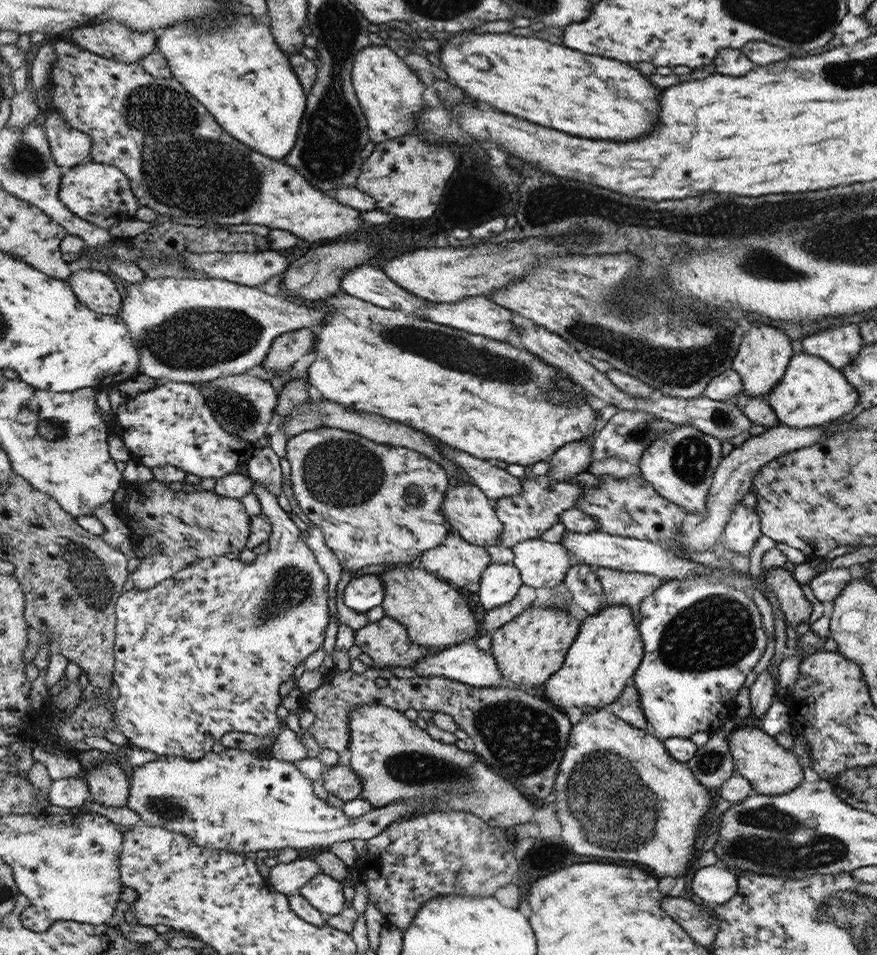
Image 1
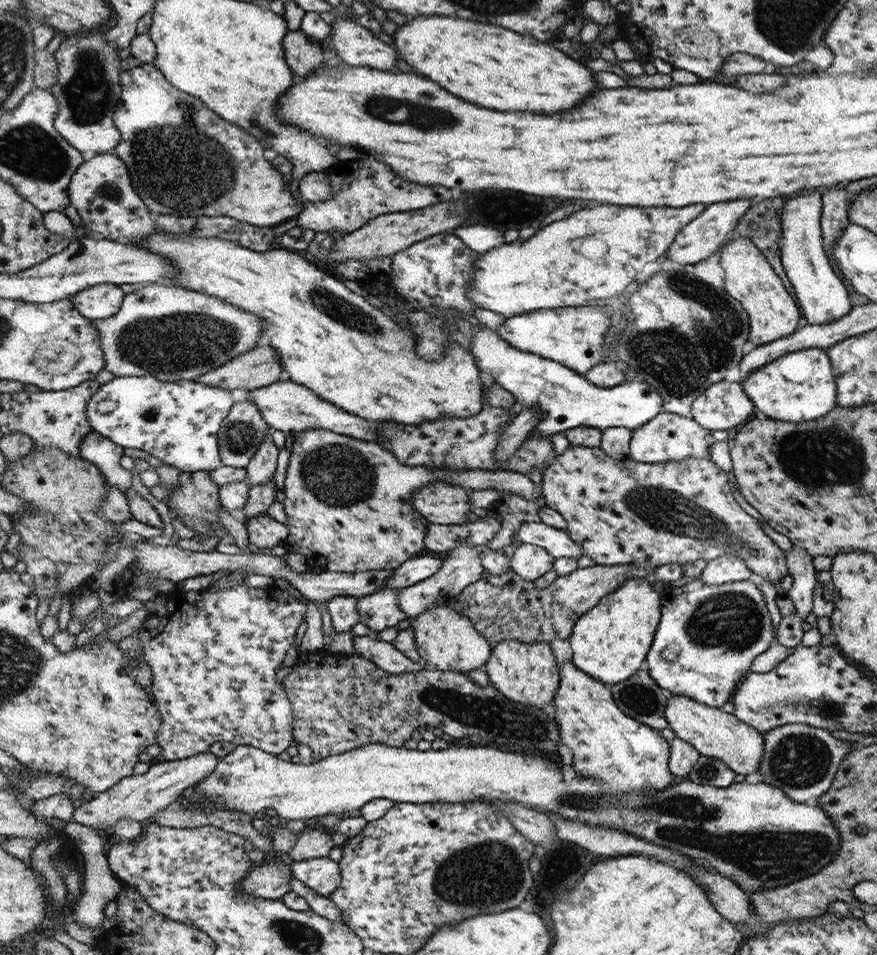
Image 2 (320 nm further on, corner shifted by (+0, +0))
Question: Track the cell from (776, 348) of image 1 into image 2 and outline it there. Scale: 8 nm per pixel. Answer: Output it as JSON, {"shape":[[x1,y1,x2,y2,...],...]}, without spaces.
{"shape":[[748,237,734,238,720,248,718,255,725,272,725,290,743,305,750,317,750,347,764,346,794,335,802,318,798,306,754,241]]}

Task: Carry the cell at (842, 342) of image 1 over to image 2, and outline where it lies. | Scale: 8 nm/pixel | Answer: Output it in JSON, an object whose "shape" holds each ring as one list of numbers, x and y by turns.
{"shape":[[808,190,788,197,781,212,781,263,808,324,826,324,850,314,853,307,847,285,835,272,824,248,822,192]]}

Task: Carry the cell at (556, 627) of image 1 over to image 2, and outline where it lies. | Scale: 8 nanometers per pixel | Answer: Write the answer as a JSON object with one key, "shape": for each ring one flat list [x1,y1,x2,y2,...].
{"shape":[[503,640,493,646,492,656,488,659,485,671,492,684,510,700,543,708,555,699,562,678,548,642,528,644,520,640]]}

